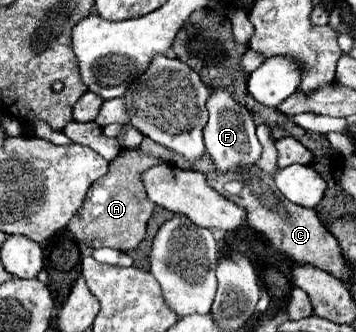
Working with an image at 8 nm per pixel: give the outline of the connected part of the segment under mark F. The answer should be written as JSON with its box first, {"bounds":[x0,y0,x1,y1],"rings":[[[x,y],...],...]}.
{"bounds":[205,90,261,172],"rings":[[[215,90],[207,102],[209,122],[205,126],[205,146],[217,168],[217,172],[233,172],[237,168],[253,166],[261,158],[261,144],[255,134],[255,122],[251,112],[237,104],[235,98],[225,90]]]}

